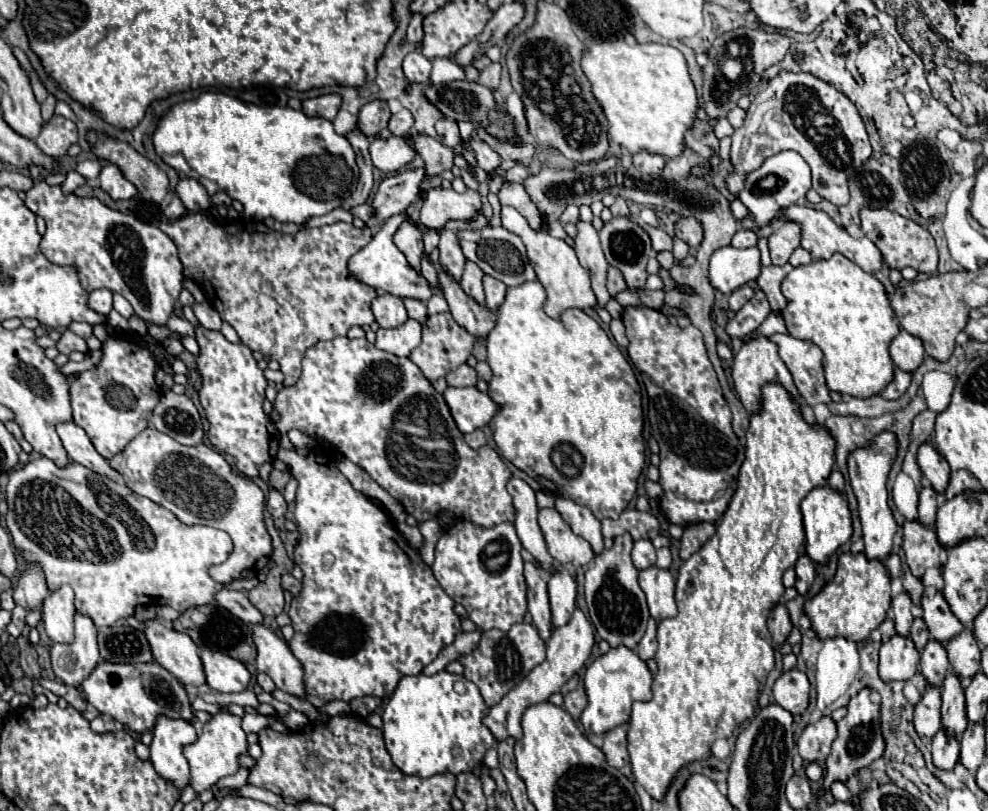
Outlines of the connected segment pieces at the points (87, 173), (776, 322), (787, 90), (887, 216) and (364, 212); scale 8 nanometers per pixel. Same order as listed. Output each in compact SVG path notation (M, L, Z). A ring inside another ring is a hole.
M87 158L87 160L81 160L75 170L81 176L85 176L87 180L95 180L99 176L99 172L101 172L101 166L103 166L101 158Z
M771 312L769 316L767 316L767 320L763 322L763 326L759 326L759 330L757 332L753 332L753 334L767 334L767 336L771 336L771 334L787 334L787 324L785 324L785 318L779 314L779 312Z
M783 70L751 102L743 126L733 132L733 172L727 176L731 194L743 188L745 176L759 168L765 158L783 150L795 150L807 160L813 172L813 188L837 206L849 202L849 176L871 158L871 142L857 106L833 84L811 72Z
M861 208L861 230L883 252L887 266L899 268L899 270L905 266L911 266L917 272L937 272L939 254L937 254L935 240L917 222L903 218L901 214L891 212L887 208Z
M365 202L365 204L361 204L361 206L351 208L351 214L353 214L355 218L361 218L363 222L367 222L367 220L369 220L369 218L375 214L375 210L373 210L371 202Z

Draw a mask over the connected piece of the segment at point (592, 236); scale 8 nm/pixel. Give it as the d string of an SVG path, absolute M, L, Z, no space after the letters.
M579 220L577 224L577 234L575 234L575 252L581 262L581 266L591 274L591 288L597 296L597 306L605 306L607 300L611 298L607 288L605 288L605 276L607 276L607 260L603 256L601 244L599 244L599 234L593 228L591 222Z

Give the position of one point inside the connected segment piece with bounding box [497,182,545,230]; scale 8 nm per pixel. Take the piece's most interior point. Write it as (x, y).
(511, 194)

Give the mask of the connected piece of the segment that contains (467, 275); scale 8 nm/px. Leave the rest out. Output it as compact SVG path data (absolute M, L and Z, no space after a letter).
M467 260L465 272L461 276L461 286L479 304L485 304L485 298L483 298L483 276L485 276L485 272L475 262Z

